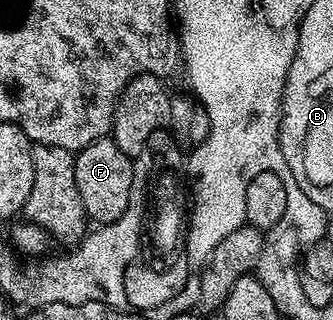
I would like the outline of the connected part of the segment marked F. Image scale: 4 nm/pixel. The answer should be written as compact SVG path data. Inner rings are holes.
M111 137L96 139L81 151L75 152L74 181L78 181L78 193L82 193L82 205L93 224L112 223L124 219L129 214L133 202L132 185L134 182L133 160Z

